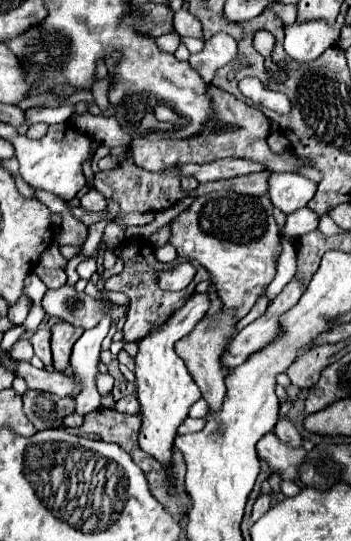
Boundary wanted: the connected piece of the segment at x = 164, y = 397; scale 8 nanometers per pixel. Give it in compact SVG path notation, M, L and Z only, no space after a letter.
M195 293L189 297L189 301L177 309L161 327L155 327L153 333L141 339L139 343L139 355L135 357L137 365L137 399L141 403L141 431L139 431L139 447L153 455L161 467L167 471L167 477L171 477L173 469L173 441L177 435L179 425L189 415L189 407L201 399L201 391L197 389L197 383L193 381L185 361L175 353L175 343L189 335L193 327L205 317L209 309L207 295Z

